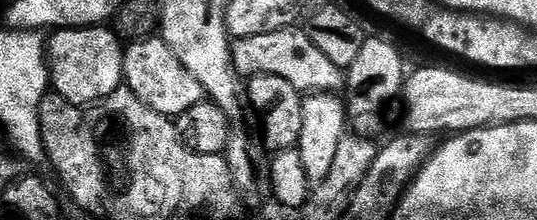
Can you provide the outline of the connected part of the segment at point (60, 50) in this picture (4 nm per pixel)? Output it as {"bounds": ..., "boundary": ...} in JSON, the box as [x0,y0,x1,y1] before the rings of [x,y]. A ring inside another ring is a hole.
{"bounds":[48,26,124,106],"boundary":[[[91,26],[89,28],[59,28],[53,33],[54,37],[49,37],[48,40],[48,63],[50,65],[50,83],[53,91],[64,97],[69,104],[77,104],[85,106],[95,104],[98,100],[103,100],[108,94],[112,94],[117,88],[123,87],[124,77],[122,75],[122,58],[124,55],[123,41],[119,40],[118,33],[106,26]]]}

